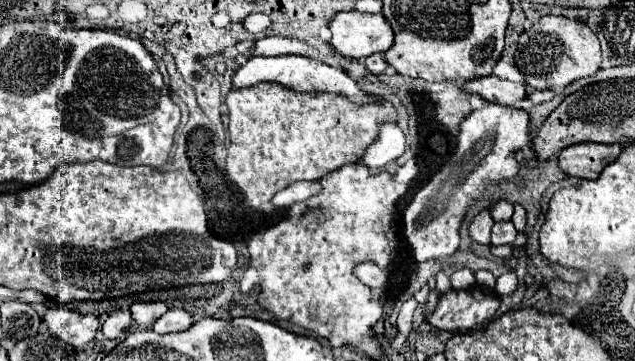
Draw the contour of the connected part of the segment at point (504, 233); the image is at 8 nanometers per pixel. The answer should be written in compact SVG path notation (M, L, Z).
M512 221L496 222L491 230L491 244L512 244L518 234Z

